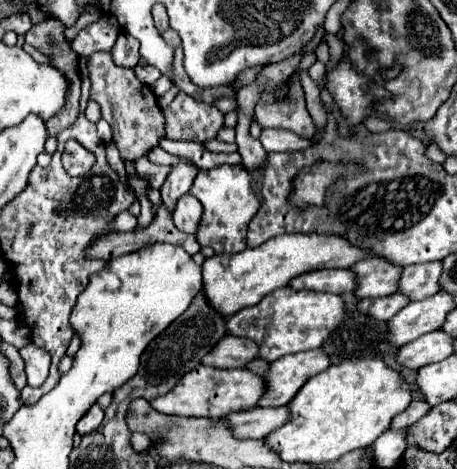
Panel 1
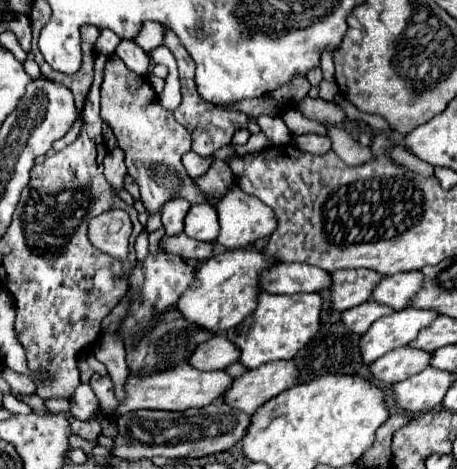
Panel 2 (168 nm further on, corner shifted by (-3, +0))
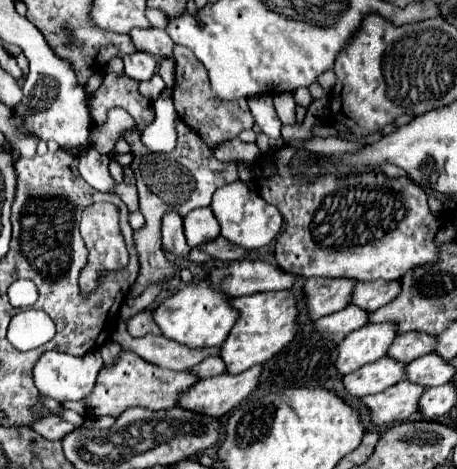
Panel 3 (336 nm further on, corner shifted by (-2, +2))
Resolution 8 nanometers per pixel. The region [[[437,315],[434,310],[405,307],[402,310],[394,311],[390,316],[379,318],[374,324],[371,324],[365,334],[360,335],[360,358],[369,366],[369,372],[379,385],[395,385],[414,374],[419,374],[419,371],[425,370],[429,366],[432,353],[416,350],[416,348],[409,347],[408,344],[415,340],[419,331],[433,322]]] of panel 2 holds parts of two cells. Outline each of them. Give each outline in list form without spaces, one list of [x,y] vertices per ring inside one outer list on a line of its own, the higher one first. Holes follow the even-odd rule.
[[[405,307],[394,311],[390,316],[379,318],[365,334],[360,335],[359,350],[362,362],[372,364],[391,350],[407,346],[437,315],[434,310]]]
[[[409,345],[402,346],[368,364],[369,372],[379,385],[395,385],[425,370],[429,366],[431,356],[432,353],[427,353],[425,350],[416,350]]]

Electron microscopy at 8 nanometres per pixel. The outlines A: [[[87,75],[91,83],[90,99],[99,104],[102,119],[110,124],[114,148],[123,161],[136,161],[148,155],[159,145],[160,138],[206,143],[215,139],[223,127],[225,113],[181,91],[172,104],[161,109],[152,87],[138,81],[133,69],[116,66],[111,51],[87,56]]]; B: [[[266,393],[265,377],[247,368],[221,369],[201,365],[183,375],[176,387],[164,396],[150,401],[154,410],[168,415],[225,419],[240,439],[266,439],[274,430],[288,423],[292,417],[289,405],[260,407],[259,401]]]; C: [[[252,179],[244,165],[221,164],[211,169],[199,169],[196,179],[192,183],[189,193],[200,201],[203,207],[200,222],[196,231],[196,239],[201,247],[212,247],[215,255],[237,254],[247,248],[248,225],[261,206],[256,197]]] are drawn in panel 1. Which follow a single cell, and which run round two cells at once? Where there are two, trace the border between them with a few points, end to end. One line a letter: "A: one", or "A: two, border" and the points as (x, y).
A: two, border (161, 109), (164, 119), (165, 136)
B: two, border (258, 406), (246, 410), (231, 411), (225, 418)
C: one

